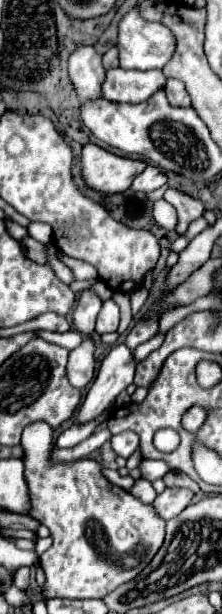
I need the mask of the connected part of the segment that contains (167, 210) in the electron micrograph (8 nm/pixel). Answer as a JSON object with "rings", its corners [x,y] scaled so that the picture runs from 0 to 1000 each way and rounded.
{"rings":[[[707,326],[707,329],[689,332],[689,355],[698,355],[698,362],[707,362],[716,368],[734,368],[743,375],[788,375],[788,368],[797,368],[797,345],[788,345],[788,339],[779,339],[761,329],[743,329],[743,326]]]}

